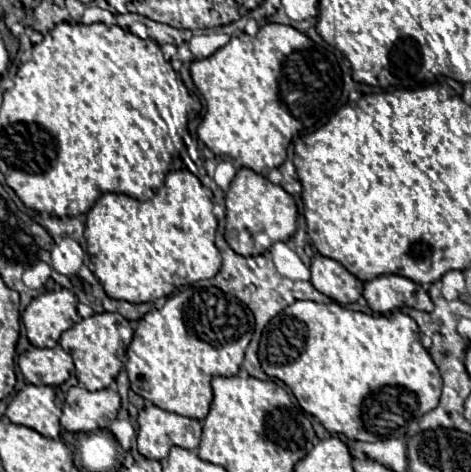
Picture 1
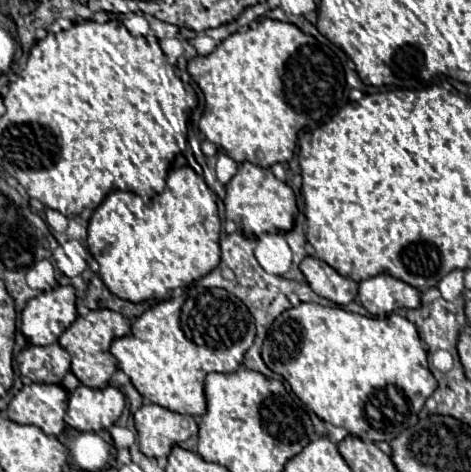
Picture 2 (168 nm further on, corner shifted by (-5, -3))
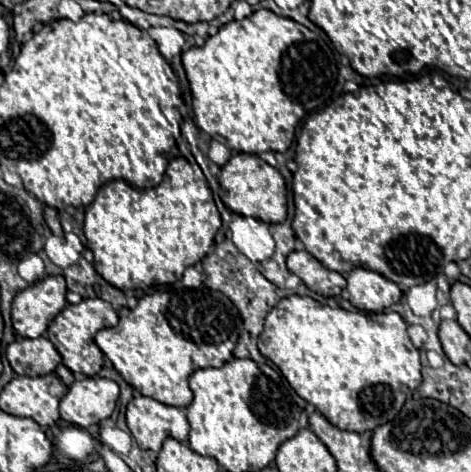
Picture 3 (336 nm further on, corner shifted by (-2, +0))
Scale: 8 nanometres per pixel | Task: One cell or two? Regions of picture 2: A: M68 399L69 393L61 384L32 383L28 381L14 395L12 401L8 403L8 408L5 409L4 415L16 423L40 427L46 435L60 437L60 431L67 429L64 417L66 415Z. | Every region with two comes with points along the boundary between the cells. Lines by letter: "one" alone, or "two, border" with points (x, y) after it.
A: one

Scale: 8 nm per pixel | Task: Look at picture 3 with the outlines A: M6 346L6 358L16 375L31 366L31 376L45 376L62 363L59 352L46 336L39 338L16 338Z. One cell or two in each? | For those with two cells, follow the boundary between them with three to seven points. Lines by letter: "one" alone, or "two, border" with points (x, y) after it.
A: one

